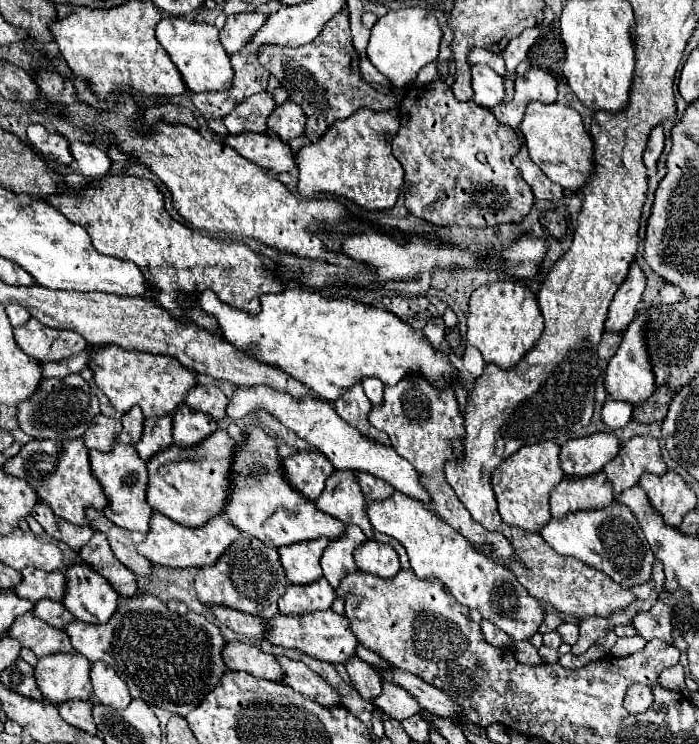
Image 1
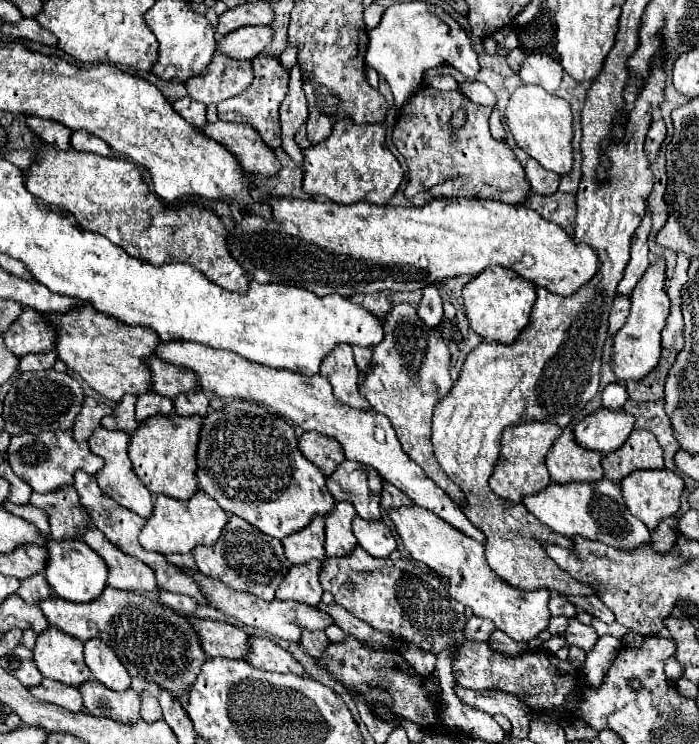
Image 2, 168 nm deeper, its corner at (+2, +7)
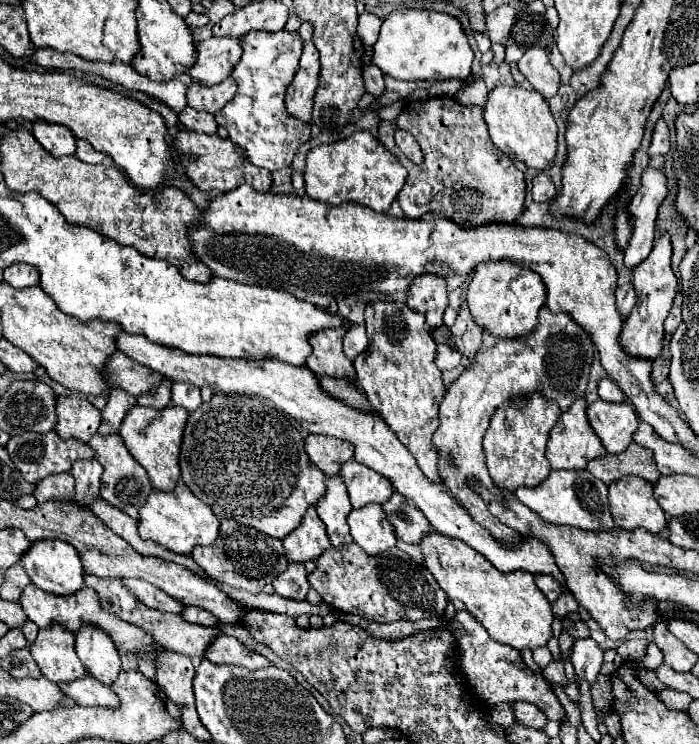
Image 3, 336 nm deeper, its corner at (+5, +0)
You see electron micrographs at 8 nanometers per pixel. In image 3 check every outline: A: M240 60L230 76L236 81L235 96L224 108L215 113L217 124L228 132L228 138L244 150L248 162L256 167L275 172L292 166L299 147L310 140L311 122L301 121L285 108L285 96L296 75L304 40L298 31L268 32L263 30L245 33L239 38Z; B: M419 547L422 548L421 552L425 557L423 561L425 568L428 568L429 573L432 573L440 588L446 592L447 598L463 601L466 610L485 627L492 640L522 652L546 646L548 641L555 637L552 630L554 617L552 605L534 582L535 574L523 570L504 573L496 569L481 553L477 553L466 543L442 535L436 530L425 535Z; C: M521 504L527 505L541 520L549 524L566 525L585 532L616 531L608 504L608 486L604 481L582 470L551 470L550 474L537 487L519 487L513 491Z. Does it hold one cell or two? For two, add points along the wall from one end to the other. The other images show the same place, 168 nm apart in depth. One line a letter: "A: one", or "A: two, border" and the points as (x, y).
A: one
B: one
C: one

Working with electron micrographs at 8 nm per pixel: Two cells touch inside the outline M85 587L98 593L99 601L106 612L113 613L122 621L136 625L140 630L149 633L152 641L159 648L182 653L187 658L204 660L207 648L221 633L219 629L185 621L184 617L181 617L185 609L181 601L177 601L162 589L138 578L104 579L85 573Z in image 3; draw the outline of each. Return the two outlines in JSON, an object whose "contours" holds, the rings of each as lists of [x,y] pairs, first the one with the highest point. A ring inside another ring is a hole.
{"contours":[[[[85,573],[85,587],[89,587],[98,593],[99,601],[103,609],[113,613],[116,617],[126,621],[128,624],[136,625],[140,630],[151,635],[152,641],[159,648],[166,648],[169,651],[182,653],[187,658],[204,660],[205,652],[215,641],[216,636],[221,633],[219,629],[202,625],[195,625],[185,621],[184,617],[174,613],[164,613],[158,609],[151,609],[144,605],[130,589],[119,578],[104,579],[96,575]]],[[[125,578],[123,583],[144,605],[151,609],[158,609],[164,611],[164,613],[174,613],[180,616],[185,609],[185,605],[181,604],[181,601],[168,596],[168,593],[155,585],[148,584],[146,581],[138,578]]]]}

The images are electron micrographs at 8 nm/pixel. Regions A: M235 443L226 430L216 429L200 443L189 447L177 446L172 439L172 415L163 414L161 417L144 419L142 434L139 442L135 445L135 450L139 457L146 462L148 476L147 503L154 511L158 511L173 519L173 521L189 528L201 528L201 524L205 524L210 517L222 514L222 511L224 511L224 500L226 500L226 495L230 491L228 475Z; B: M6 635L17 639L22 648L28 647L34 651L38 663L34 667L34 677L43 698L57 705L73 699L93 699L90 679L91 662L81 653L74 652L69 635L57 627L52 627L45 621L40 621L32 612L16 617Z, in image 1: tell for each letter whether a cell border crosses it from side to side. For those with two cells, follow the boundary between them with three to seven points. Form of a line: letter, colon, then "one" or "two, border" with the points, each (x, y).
A: two, border (173, 444), (160, 448), (146, 462)
B: two, border (73, 652), (53, 652), (41, 655), (38, 658)

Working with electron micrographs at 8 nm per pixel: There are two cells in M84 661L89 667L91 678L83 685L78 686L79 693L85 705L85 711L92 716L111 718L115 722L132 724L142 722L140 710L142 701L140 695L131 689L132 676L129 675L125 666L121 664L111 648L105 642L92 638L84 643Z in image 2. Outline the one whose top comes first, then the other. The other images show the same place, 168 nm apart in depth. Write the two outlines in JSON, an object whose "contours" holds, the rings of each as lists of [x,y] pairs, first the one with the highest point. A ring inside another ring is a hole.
{"contours":[[[[92,638],[84,643],[84,661],[89,667],[91,678],[114,692],[125,692],[131,688],[132,676],[121,664],[105,642]]],[[[90,678],[78,686],[85,705],[85,711],[92,716],[111,718],[115,722],[132,724],[142,722],[140,695],[133,689],[125,692],[114,692],[103,686],[98,680]]]]}

